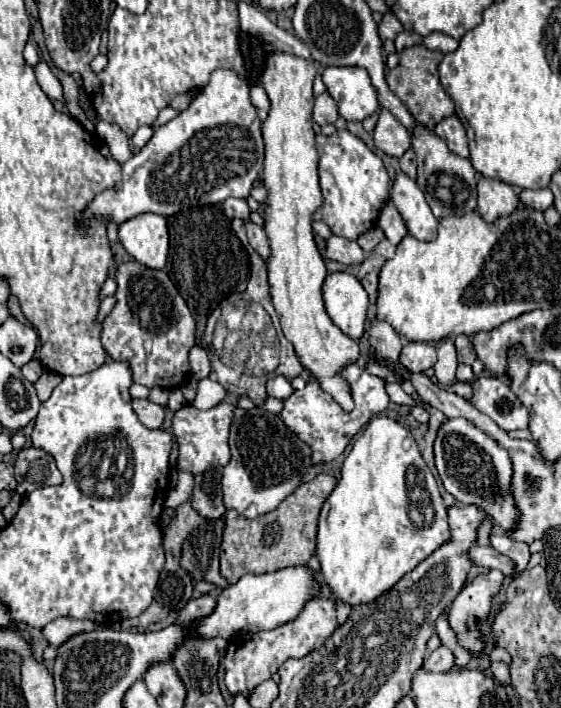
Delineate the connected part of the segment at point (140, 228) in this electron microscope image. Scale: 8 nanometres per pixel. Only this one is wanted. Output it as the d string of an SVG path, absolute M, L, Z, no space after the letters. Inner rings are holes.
M141 213L119 225L119 241L141 265L163 269L169 255L167 219L157 213Z

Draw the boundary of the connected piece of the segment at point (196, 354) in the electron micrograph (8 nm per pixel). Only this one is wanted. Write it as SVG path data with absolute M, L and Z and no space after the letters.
M193 345L191 351L189 351L189 363L191 363L191 371L193 371L193 377L199 381L199 379L205 379L209 377L209 357L207 357L207 351L201 347L201 345Z

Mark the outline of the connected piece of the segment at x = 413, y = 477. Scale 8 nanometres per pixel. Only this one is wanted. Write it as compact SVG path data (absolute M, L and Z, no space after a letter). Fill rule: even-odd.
M375 417L347 455L341 467L341 479L319 515L315 553L321 563L323 581L331 587L333 597L345 605L357 607L371 603L443 545L447 537L447 509L413 435L389 417Z

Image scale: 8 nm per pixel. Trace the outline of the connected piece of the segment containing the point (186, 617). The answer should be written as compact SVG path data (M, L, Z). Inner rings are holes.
M201 595L197 599L191 599L185 609L181 611L181 615L177 617L177 623L189 627L195 619L199 617L205 617L207 613L211 613L211 609L215 609L215 597L211 595Z

